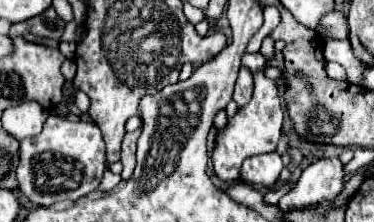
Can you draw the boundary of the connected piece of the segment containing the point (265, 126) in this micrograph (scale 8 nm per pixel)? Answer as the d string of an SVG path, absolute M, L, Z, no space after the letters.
M245 52L245 56L241 58L241 66L249 68L253 72L255 78L255 90L253 90L253 98L251 102L241 108L227 124L227 128L215 138L215 150L211 154L213 166L215 166L215 174L219 180L231 184L239 180L239 168L241 162L253 154L263 154L263 152L271 152L277 150L279 138L281 138L281 124L284 121L285 106L279 94L277 94L277 84L275 80L269 80L263 76L261 68L265 66L265 58L263 54L249 54Z

